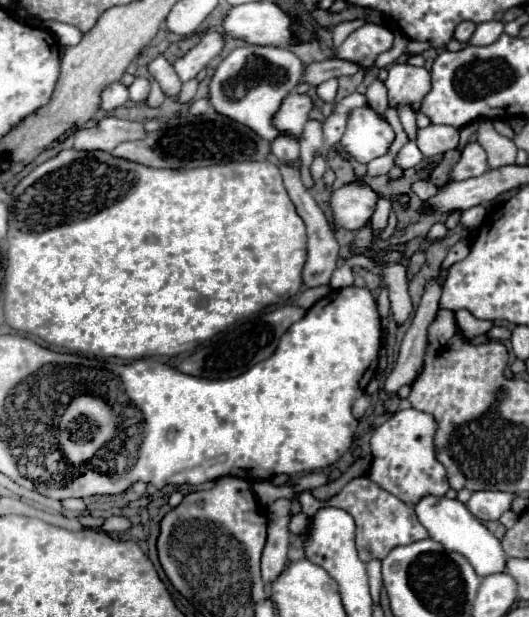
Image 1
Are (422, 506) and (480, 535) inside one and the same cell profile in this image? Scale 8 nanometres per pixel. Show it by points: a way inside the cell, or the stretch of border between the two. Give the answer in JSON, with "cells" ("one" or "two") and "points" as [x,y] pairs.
{"cells":"one","points":[[446,524]]}

